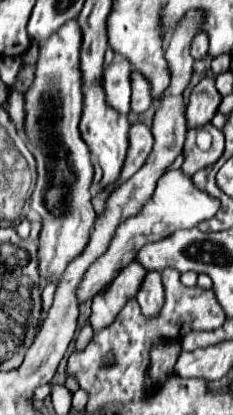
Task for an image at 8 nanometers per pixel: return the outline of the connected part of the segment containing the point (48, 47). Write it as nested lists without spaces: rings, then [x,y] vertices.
[[[69,20],[61,26],[49,40],[39,44],[39,58],[35,64],[35,80],[31,88],[25,92],[25,136],[31,146],[31,152],[37,162],[37,184],[31,194],[31,208],[41,216],[43,228],[39,232],[39,276],[43,280],[41,290],[49,284],[61,282],[61,274],[87,246],[89,234],[93,230],[95,214],[91,206],[91,180],[93,180],[93,162],[87,144],[79,134],[79,120],[81,120],[81,72],[79,72],[79,48],[81,48],[81,28],[77,20]]]

